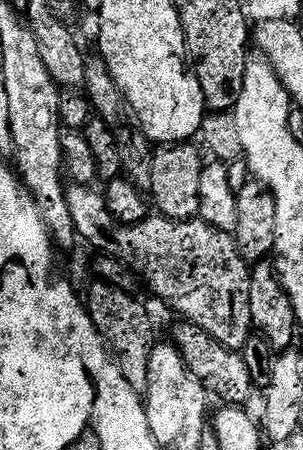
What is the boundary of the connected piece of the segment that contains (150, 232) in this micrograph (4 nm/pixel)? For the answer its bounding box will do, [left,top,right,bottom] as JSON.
[66,184,253,350]

